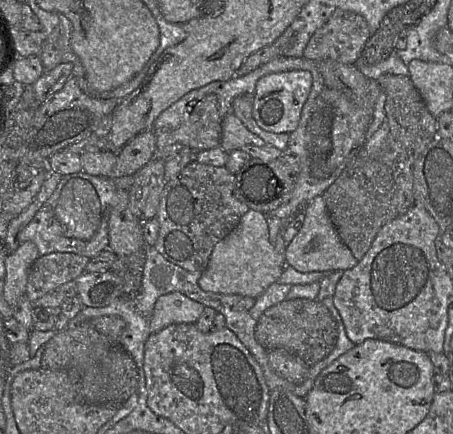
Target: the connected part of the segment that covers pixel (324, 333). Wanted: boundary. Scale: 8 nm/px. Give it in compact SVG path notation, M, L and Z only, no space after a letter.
M284 300L266 309L256 321L255 338L266 350L283 349L299 358L308 366L328 356L334 349L338 338L337 323L319 300Z

